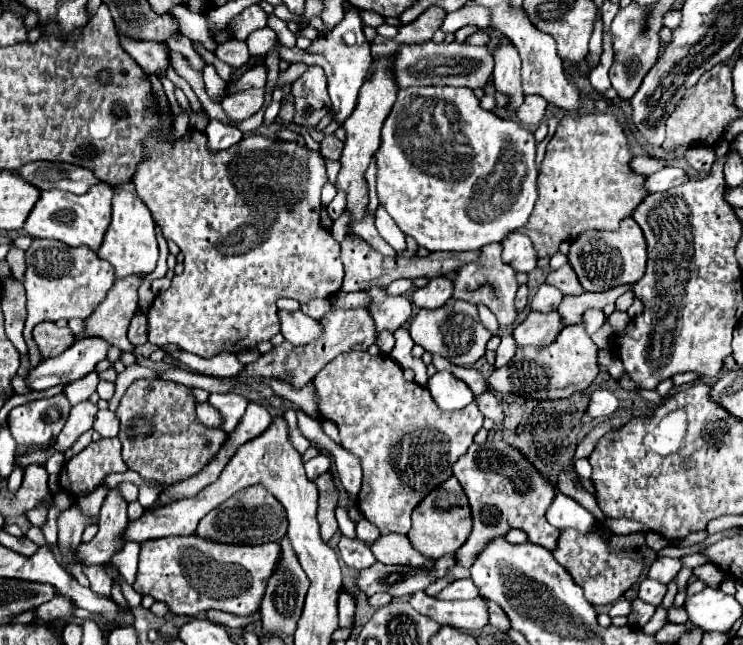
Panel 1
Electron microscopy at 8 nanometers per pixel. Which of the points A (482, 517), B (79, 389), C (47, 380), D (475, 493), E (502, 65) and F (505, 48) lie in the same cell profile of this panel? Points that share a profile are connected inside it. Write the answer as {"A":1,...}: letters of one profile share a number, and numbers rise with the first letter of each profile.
{"A":1,"B":2,"C":3,"D":1,"E":4,"F":4}

